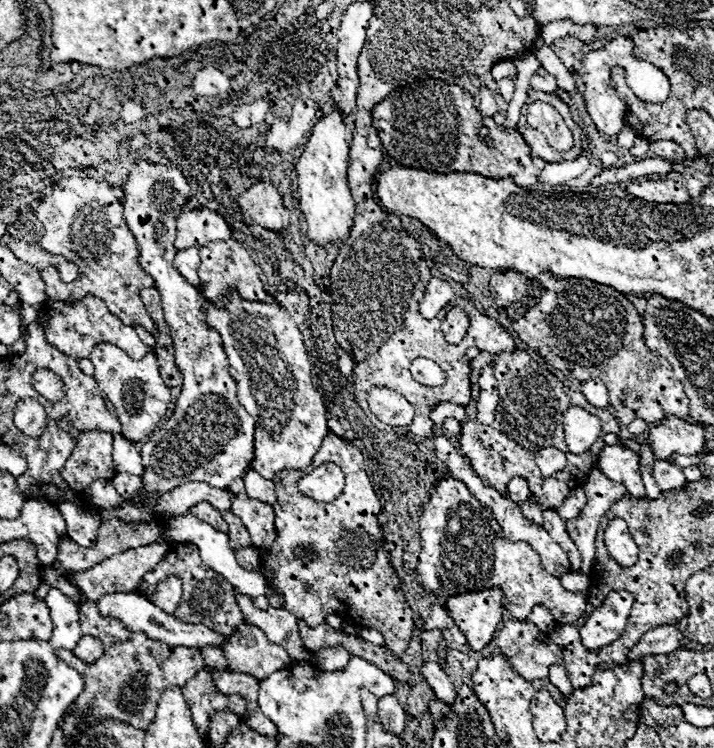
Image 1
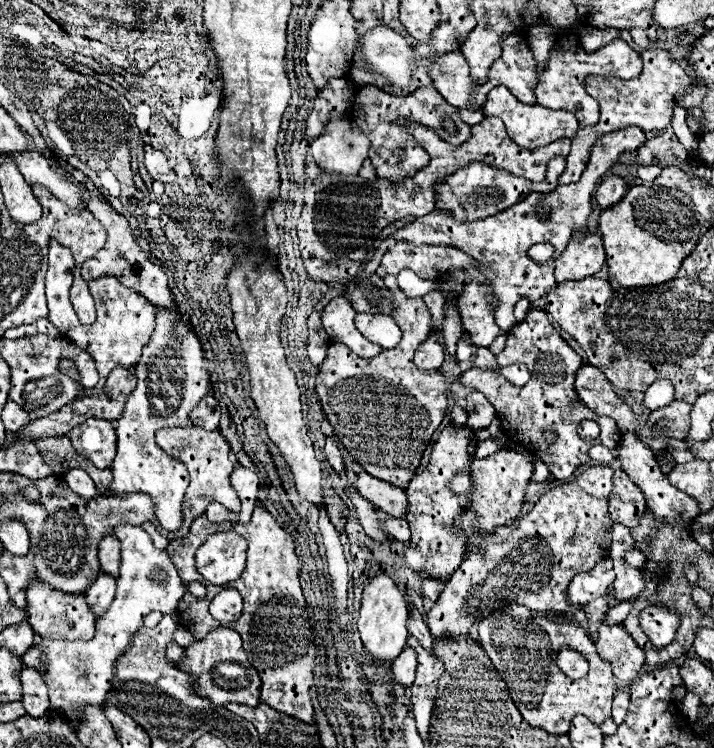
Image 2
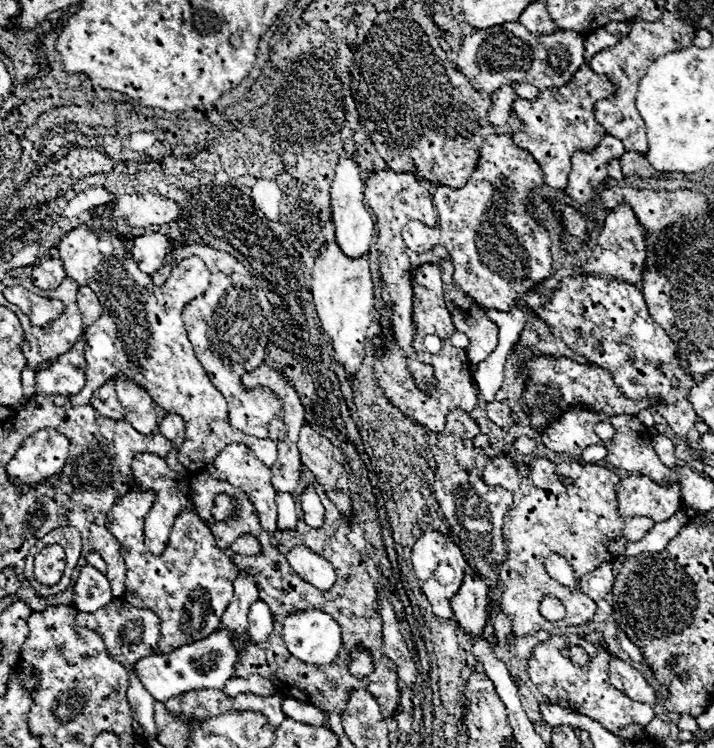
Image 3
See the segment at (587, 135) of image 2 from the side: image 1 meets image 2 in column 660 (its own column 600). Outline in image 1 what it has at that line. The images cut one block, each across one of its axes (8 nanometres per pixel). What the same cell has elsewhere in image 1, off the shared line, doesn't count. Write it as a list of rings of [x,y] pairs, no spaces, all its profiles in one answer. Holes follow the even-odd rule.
[[[606,48],[594,50],[586,54],[578,74],[584,82],[584,98],[586,110],[598,130],[606,136],[616,136],[622,128],[622,118],[626,114],[626,104],[618,98],[614,88],[610,86],[610,68],[612,58]]]

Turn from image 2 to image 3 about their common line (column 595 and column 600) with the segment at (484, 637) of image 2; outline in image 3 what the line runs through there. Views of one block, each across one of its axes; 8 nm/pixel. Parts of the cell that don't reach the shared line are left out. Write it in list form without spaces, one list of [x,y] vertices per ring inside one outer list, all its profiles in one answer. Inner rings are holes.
[[[578,634],[552,636],[550,640],[540,642],[534,648],[534,652],[530,656],[530,664],[528,664],[528,674],[530,674],[532,684],[540,690],[540,694],[546,696],[552,704],[564,706],[566,710],[572,710],[572,712],[586,714],[586,716],[594,718],[596,722],[600,722],[610,732],[618,732],[620,728],[626,728],[632,724],[646,728],[650,724],[650,720],[654,718],[654,710],[650,708],[650,704],[636,702],[636,700],[628,698],[624,692],[618,692],[610,684],[608,660],[610,660],[610,652],[604,650],[598,642],[588,642],[588,640],[580,638]],[[566,644],[584,646],[584,650],[592,658],[592,664],[588,670],[574,670],[574,664],[570,660],[566,660],[564,652],[560,652],[560,646],[566,646]]]

